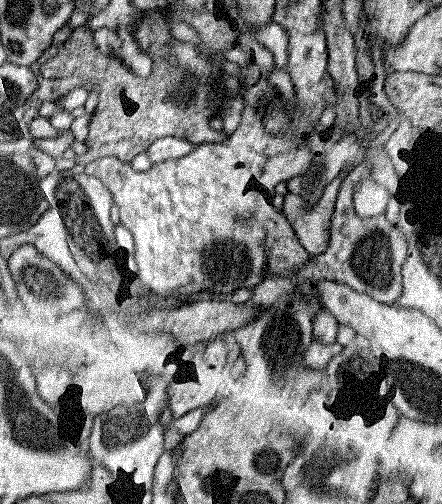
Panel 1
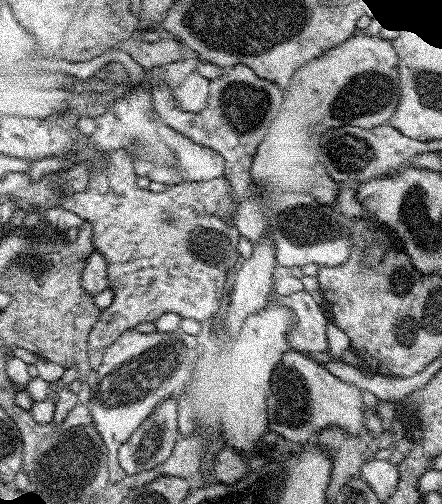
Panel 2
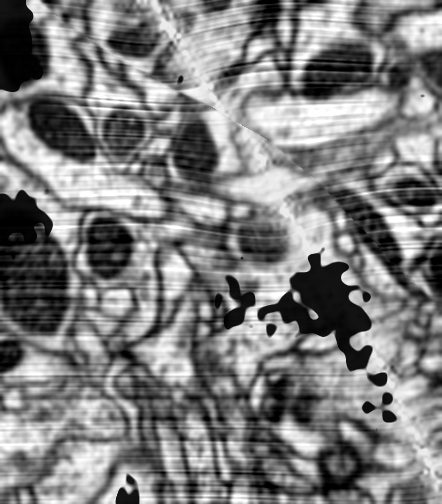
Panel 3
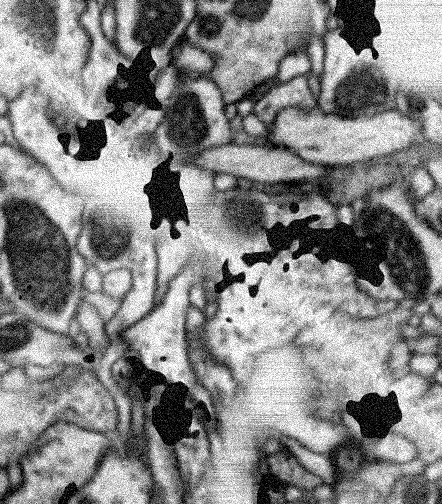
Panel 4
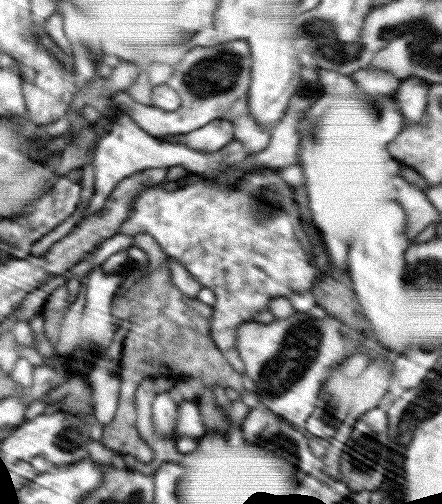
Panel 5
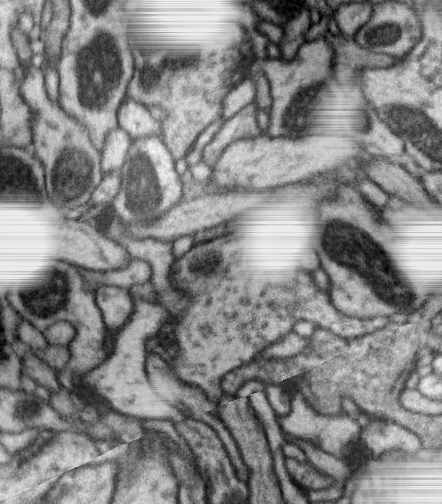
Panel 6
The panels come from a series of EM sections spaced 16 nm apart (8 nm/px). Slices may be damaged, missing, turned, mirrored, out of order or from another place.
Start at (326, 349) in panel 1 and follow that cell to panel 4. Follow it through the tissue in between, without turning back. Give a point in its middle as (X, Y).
(148, 123)

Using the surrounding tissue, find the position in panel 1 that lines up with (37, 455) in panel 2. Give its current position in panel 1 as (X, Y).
(6, 155)

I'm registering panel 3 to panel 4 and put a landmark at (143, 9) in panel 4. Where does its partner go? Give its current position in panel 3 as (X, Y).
(122, 16)

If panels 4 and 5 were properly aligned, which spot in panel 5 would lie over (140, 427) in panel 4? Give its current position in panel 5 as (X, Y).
(51, 150)

